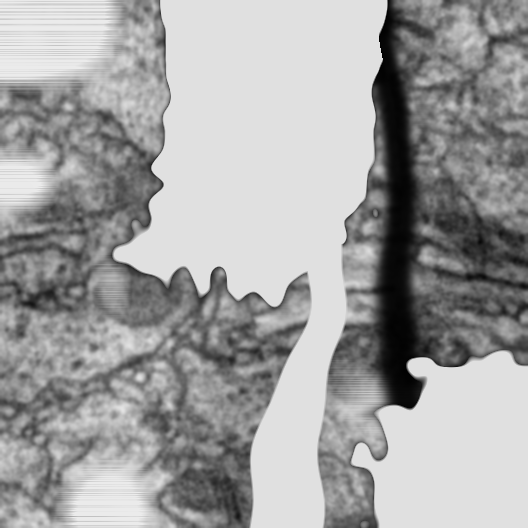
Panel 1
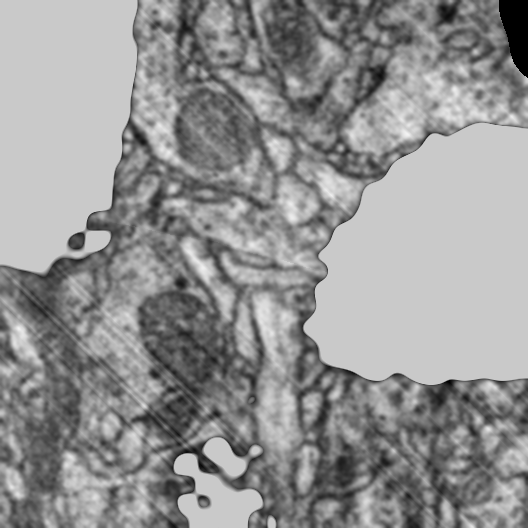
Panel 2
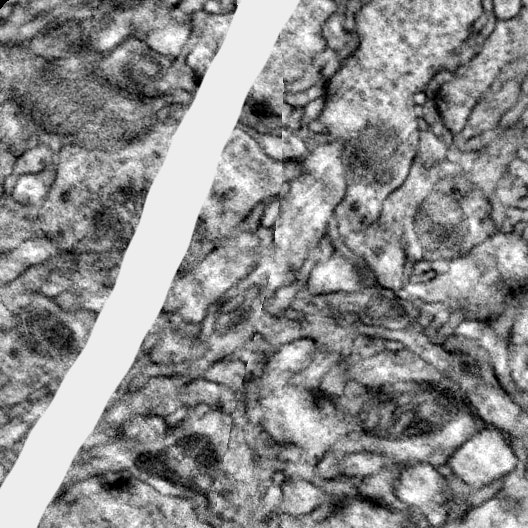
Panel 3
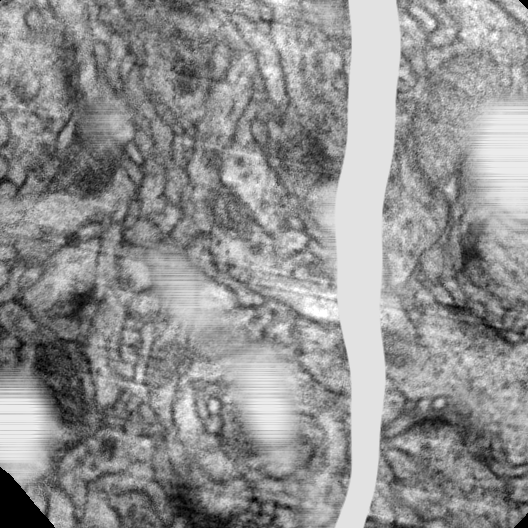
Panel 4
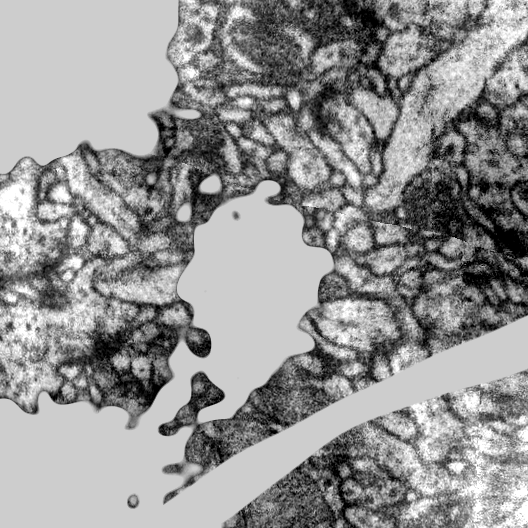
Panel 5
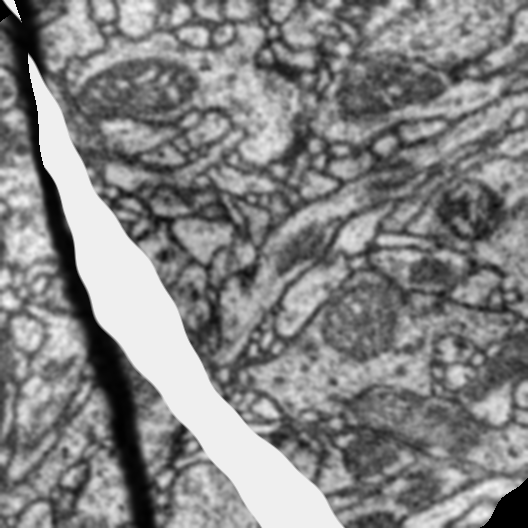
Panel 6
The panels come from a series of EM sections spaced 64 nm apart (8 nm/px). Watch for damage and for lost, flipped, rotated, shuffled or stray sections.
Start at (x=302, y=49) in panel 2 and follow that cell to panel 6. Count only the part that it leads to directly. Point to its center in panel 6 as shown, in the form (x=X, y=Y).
(x=54, y=378)

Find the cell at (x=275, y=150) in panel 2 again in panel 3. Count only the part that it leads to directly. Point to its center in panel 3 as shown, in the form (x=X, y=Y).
(x=385, y=259)

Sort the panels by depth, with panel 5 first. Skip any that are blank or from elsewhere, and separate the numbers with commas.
5, 4, 3, 6, 1, 2

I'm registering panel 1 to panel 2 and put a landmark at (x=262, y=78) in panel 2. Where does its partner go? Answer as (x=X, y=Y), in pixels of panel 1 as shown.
(x=90, y=233)

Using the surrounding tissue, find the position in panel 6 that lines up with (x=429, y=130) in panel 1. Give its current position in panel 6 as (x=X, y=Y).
(x=321, y=44)

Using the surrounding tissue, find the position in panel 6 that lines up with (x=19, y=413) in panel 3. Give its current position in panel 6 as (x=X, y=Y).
(x=515, y=120)

